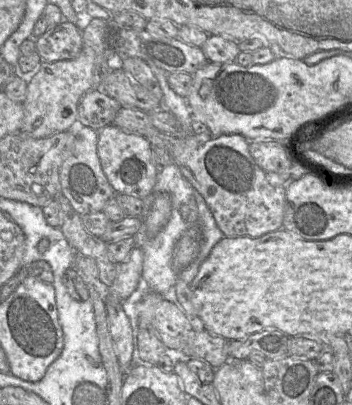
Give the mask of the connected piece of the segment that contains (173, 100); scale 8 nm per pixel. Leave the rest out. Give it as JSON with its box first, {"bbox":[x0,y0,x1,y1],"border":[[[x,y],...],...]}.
{"bbox":[146,61,191,133],"border":[[[152,61],[146,62],[157,78],[162,90],[164,108],[170,111],[177,118],[184,133],[191,133],[190,107],[187,103],[187,99],[179,96],[170,87],[167,80],[168,73],[165,70],[156,66]]]}

